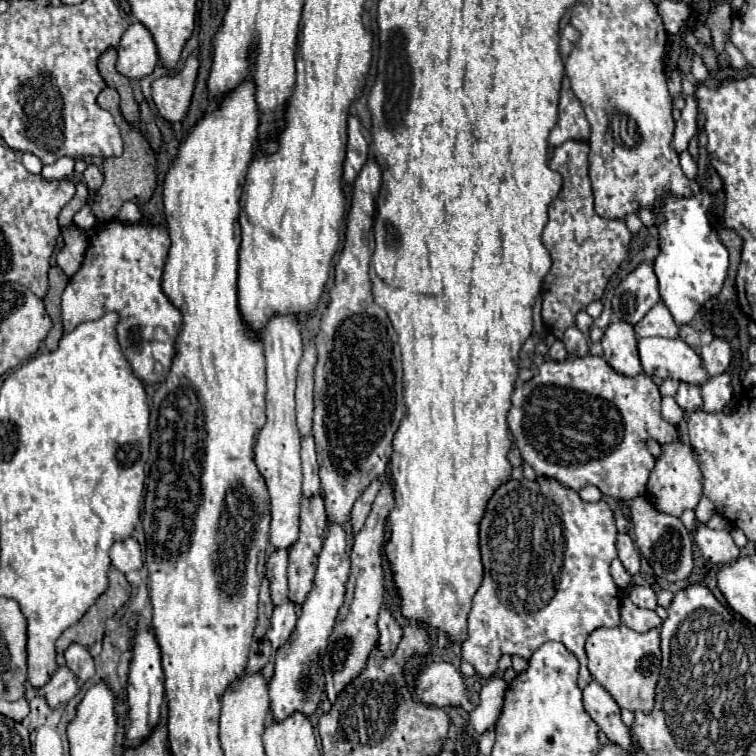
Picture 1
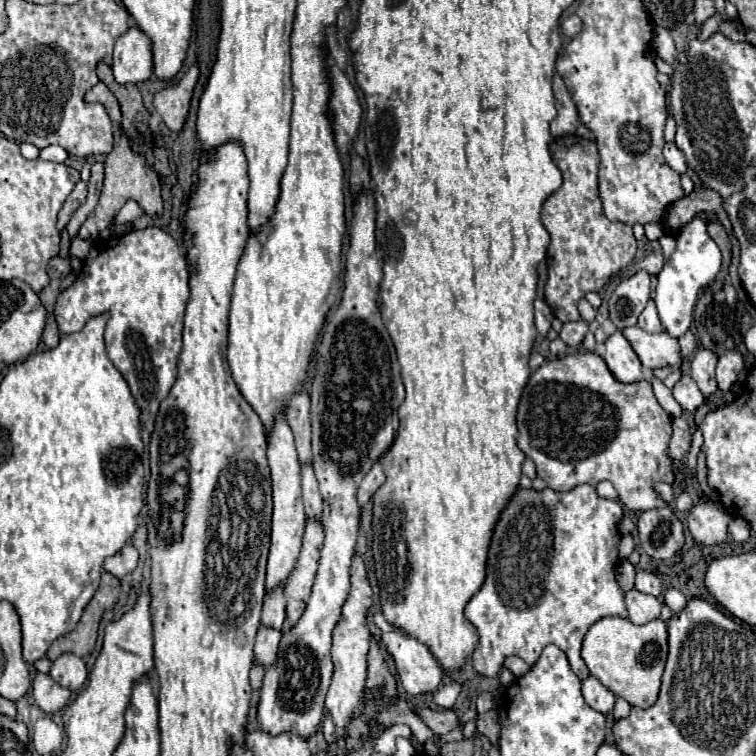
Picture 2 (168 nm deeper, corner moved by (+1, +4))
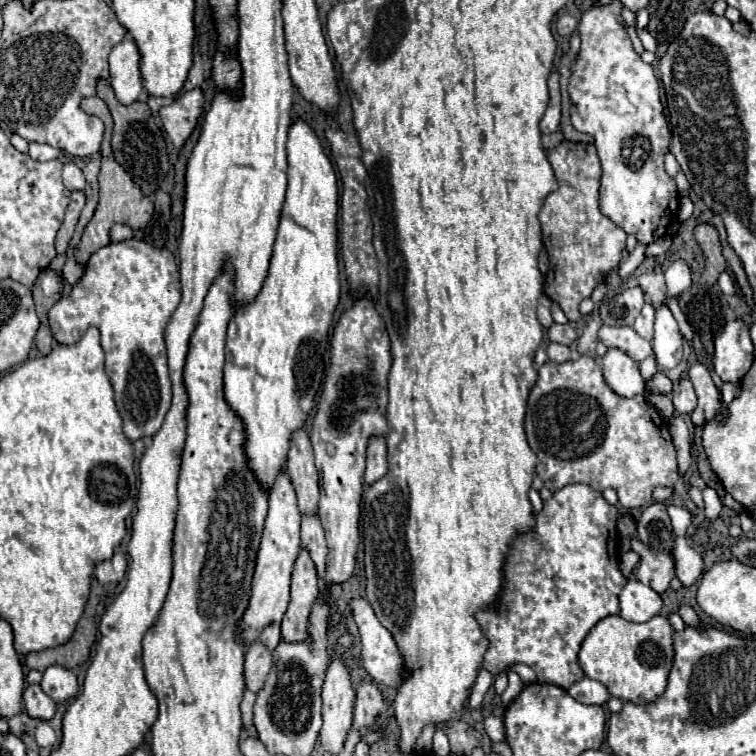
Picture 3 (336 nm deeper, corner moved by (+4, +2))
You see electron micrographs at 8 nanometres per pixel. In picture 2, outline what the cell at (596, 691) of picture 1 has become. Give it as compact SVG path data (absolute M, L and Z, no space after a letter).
M588 677L588 679L582 681L582 695L584 695L584 701L586 701L592 709L596 709L596 711L600 711L600 713L604 713L604 715L612 713L612 707L614 707L616 697L614 697L614 693L612 693L610 689L606 689L596 677Z

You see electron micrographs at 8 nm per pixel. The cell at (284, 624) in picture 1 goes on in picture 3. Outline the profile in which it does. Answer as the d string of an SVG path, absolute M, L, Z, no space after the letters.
M253 641L245 653L245 685L251 691L259 691L265 683L267 673L273 667L273 653L261 643Z

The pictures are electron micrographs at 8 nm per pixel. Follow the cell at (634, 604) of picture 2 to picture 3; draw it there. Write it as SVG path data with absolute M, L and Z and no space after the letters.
M635 579L627 581L627 585L623 587L623 591L619 595L619 601L621 601L619 615L631 623L645 623L651 617L659 615L661 607L663 607L659 593L655 593L651 587L643 585Z

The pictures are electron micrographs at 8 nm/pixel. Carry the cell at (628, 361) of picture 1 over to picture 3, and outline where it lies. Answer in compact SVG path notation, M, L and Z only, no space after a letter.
M615 347L607 349L603 357L603 377L607 385L621 397L633 397L645 389L639 375L639 363Z

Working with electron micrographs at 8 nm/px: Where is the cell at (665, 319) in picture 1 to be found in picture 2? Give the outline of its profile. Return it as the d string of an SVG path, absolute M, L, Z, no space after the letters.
M650 299L648 305L644 307L644 311L640 313L640 317L638 317L638 327L644 329L644 331L648 331L648 333L662 333L662 331L664 331L662 323L660 323L660 319L658 319L658 313L656 313L656 303L654 303L652 299Z

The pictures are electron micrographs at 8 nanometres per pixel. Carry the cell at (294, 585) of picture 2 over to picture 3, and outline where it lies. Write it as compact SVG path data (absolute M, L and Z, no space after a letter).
M303 547L293 567L291 601L283 617L283 623L281 623L283 641L307 639L307 617L319 595L317 583L319 583L319 577L317 577L315 563L309 551Z

